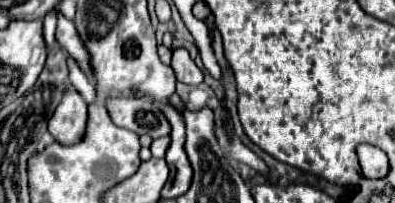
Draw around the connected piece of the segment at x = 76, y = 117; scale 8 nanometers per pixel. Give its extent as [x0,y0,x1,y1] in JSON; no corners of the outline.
[48,91,88,145]

